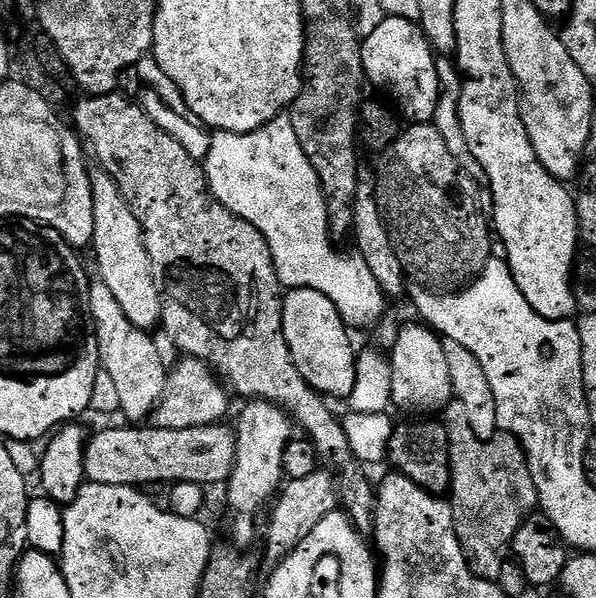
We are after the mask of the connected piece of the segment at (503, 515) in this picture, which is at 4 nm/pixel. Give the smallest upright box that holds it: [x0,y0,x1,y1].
[444,398,538,581]

